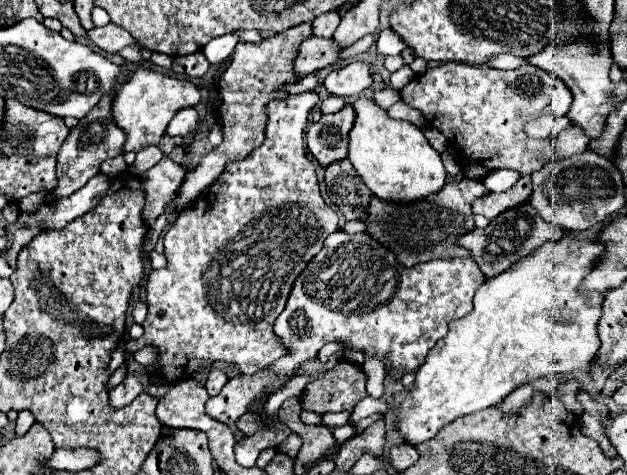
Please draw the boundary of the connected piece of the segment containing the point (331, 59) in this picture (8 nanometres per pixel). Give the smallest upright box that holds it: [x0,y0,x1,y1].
[293,36,339,78]

